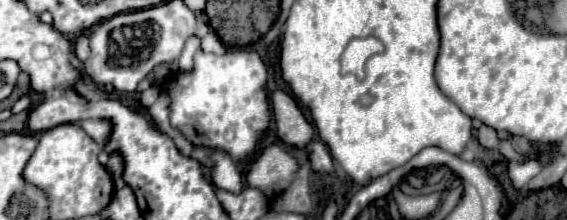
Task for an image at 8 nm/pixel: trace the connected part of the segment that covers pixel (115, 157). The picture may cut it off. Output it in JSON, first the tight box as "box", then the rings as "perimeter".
{"box":[106,152,124,178],"perimeter":[[[110,152],[106,168],[108,168],[108,172],[114,178],[122,178],[122,172],[124,172],[124,158],[122,158],[122,154],[120,152]]]}

